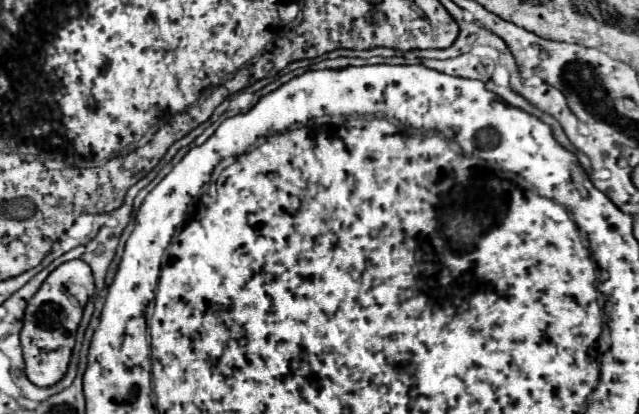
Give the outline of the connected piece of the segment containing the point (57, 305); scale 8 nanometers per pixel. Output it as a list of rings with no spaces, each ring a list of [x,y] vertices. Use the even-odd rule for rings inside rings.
[[[69,260],[59,264],[41,284],[37,294],[29,300],[23,318],[21,346],[25,356],[25,374],[37,386],[53,386],[59,382],[69,366],[69,358],[75,346],[75,332],[83,316],[83,308],[89,294],[95,292],[93,274],[81,260]]]

